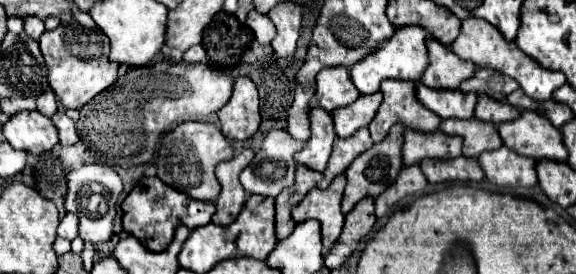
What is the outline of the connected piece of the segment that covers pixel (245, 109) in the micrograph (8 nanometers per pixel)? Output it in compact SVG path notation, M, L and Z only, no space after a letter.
M238 77L230 101L218 111L222 133L228 139L248 139L260 127L258 89L250 77Z

